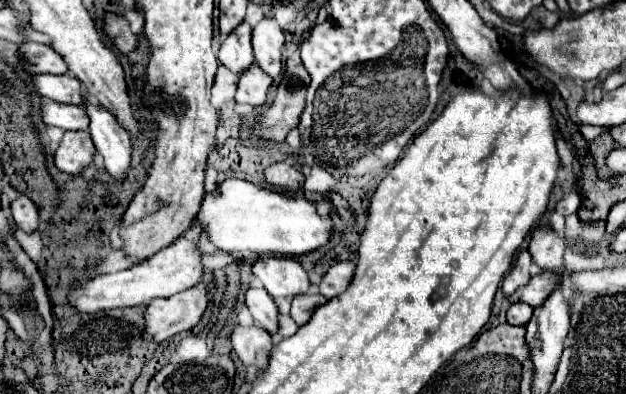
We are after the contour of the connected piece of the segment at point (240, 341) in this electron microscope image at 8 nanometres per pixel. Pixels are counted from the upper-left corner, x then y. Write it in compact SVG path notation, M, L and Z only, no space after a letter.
M236 326L230 334L232 348L244 364L264 368L272 350L270 334L260 326Z

